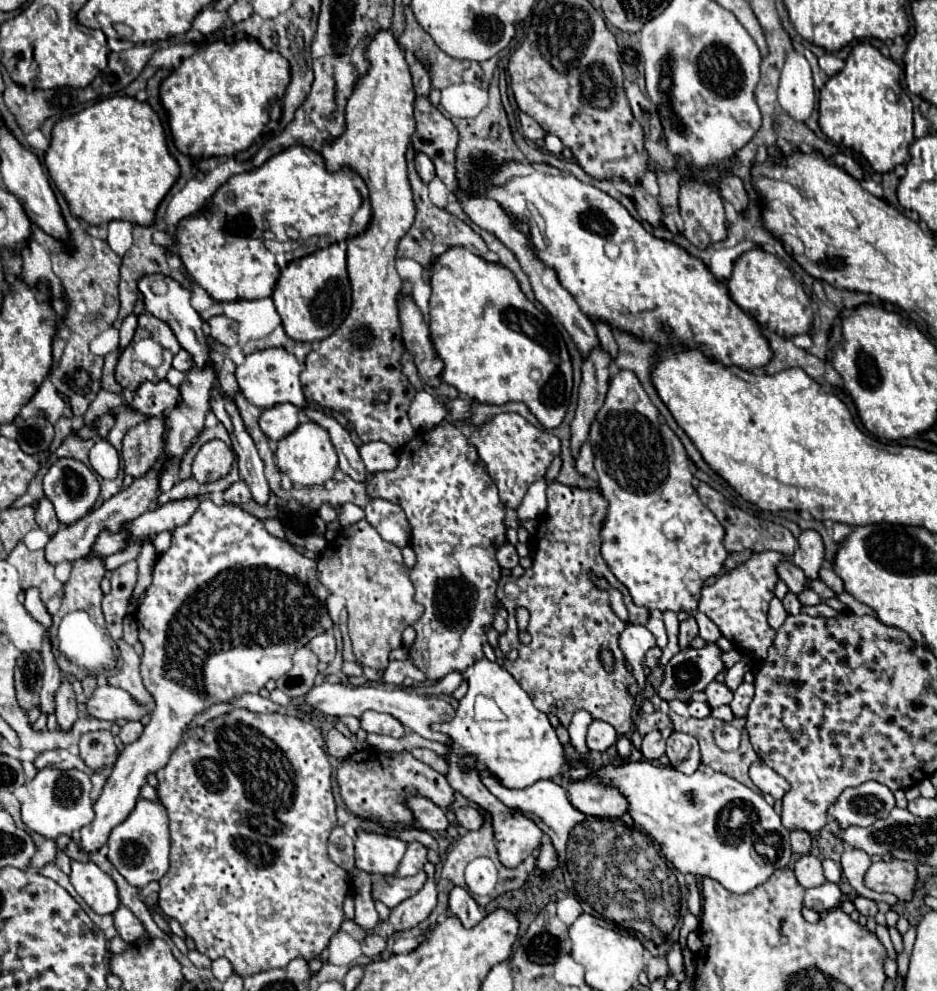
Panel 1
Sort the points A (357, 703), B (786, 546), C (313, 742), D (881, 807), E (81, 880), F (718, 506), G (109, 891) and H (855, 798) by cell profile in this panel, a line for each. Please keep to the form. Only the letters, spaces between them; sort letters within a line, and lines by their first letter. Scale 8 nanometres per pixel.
A
B F
C
D H
E G

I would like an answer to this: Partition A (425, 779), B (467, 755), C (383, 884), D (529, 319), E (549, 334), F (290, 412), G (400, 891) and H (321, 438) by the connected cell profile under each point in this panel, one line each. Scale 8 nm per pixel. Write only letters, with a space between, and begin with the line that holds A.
A
B
C G
D E
F
H

